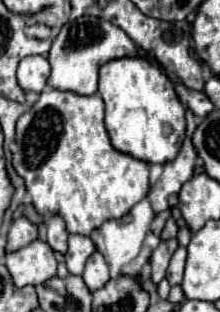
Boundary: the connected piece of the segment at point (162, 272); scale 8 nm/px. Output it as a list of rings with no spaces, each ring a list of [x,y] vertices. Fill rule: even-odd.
[[[170,238],[170,240],[162,240],[158,244],[158,248],[152,252],[152,258],[150,258],[150,262],[152,262],[152,280],[156,284],[166,276],[168,262],[170,262],[176,248],[178,248],[178,240]]]

